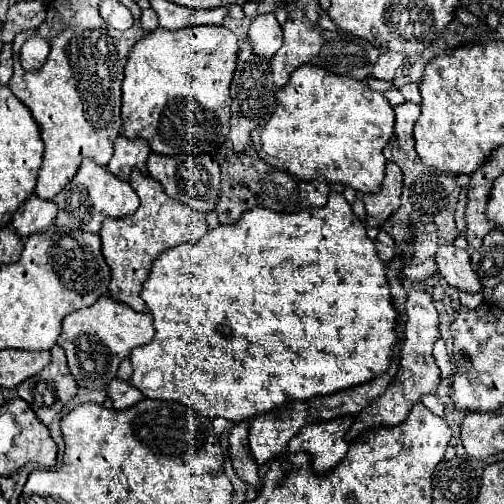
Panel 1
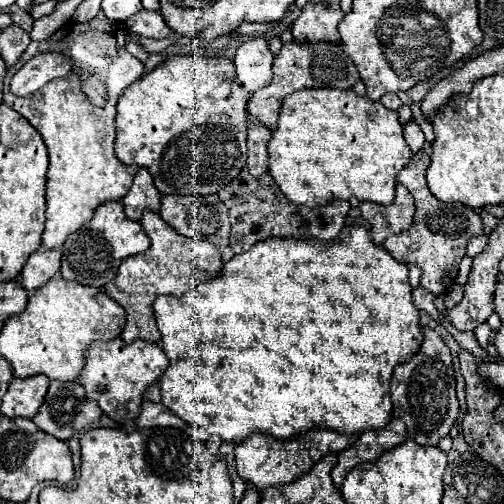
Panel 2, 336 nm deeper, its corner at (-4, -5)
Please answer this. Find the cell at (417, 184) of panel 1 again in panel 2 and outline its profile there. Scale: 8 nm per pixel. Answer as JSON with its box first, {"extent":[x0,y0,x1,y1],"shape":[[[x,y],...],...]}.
{"extent":[384,150,484,296],"shape":[[[420,150],[412,156],[410,164],[398,174],[398,182],[404,184],[410,194],[414,196],[416,212],[414,212],[414,224],[408,232],[400,234],[396,238],[396,244],[384,244],[384,248],[390,252],[390,256],[396,262],[402,264],[416,264],[422,268],[422,280],[420,286],[430,290],[434,296],[446,294],[448,288],[454,286],[460,260],[466,254],[466,244],[472,236],[484,234],[480,214],[476,214],[472,208],[464,204],[440,204],[432,192],[426,186],[426,168],[430,158]]]}

